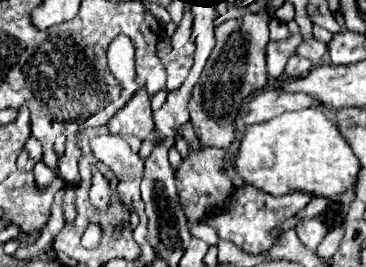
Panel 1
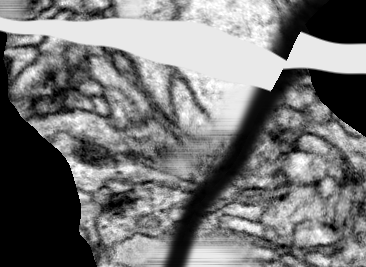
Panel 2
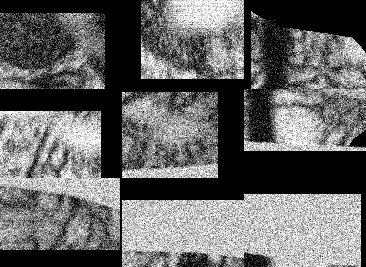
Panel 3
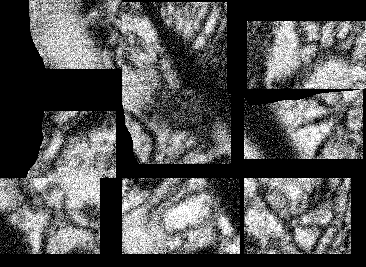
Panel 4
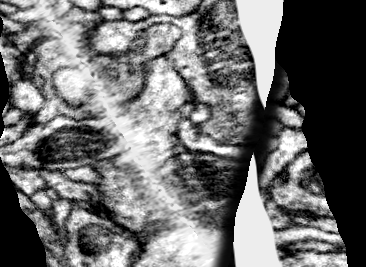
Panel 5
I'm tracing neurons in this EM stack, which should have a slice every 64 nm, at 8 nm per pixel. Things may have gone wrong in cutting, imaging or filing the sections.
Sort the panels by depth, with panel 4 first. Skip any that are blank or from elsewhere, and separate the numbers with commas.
4, 5, 3, 1, 2

